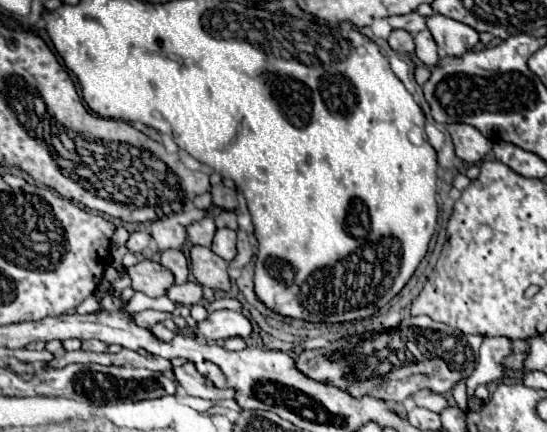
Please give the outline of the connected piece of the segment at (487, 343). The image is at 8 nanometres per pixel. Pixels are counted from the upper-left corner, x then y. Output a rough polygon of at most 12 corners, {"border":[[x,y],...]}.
{"border":[[505,336],[485,338],[479,364],[467,378],[471,396],[479,384],[503,380],[501,360],[511,352]]}

